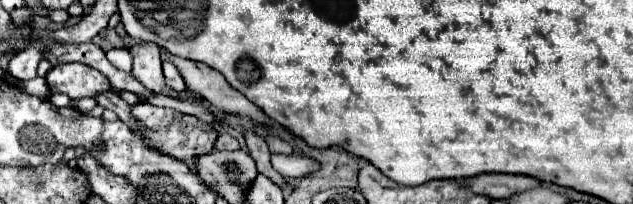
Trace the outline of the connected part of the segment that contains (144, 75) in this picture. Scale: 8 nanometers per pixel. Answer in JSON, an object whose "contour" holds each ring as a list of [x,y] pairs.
{"contour":[[[149,42],[137,44],[131,48],[131,54],[133,54],[133,76],[147,90],[165,96],[175,96],[175,92],[169,86],[165,86],[157,44],[149,44]]]}

